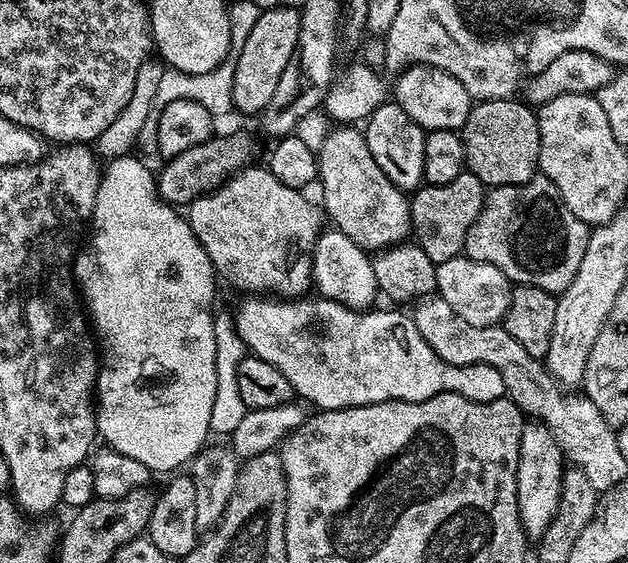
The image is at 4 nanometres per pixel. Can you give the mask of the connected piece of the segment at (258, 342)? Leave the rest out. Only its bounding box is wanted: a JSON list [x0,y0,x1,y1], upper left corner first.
[233,295,506,410]

